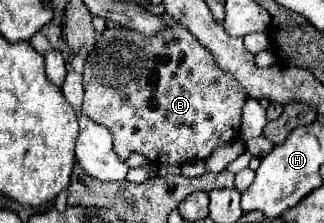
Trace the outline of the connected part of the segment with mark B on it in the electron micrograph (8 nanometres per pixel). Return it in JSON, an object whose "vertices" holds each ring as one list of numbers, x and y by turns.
{"vertices":[[170,24,168,30,148,38,148,36,142,36,134,30,126,30,126,28,106,28,104,34,100,36,100,40,96,42,94,46,94,52,92,52,92,60,88,64,88,58,86,58,86,64,84,64,84,104,82,104,82,114,86,114,88,118,92,118,94,122,106,126,112,134,114,134,114,152,118,154,118,158,126,160,130,154,138,152,138,154,144,154,148,160,152,160,154,164,184,164,186,160,194,160,194,158,208,158,210,152,214,148,218,148,220,144,224,142,230,142,232,138,238,136,238,130,240,130,240,116,242,116,242,106,246,102,246,94,240,90,238,82,230,78,230,74,222,72,214,60,214,56,210,54,208,48,204,48,196,36,190,34,190,30,186,30,182,24]]}

